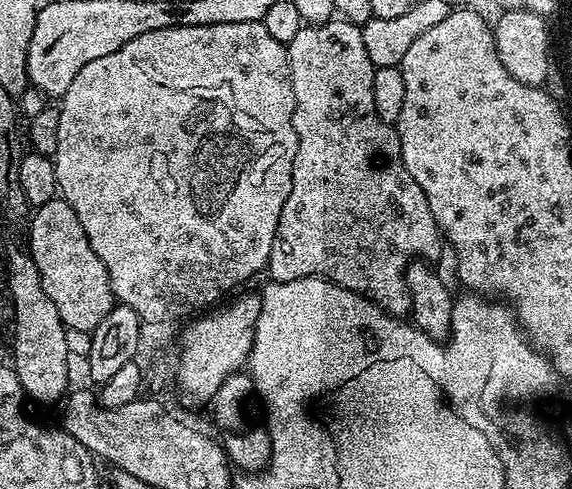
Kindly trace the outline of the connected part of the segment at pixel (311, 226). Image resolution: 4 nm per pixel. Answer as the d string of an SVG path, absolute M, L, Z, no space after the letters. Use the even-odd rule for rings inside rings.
M331 18L323 24L306 24L296 38L288 45L288 66L292 78L292 94L294 95L294 129L298 135L298 149L292 166L292 190L288 194L288 202L284 202L284 210L280 210L280 222L276 226L276 234L270 251L268 273L271 281L286 285L293 280L307 278L325 278L335 284L343 284L353 292L369 293L369 288L378 288L382 280L403 279L408 261L415 255L414 248L422 248L425 244L434 244L440 240L438 223L432 218L432 210L428 210L428 198L424 198L424 190L416 186L416 178L408 174L400 154L400 138L395 125L386 124L376 114L376 102L372 102L372 78L375 66L368 58L368 50L364 50L364 38L361 27L350 20Z

